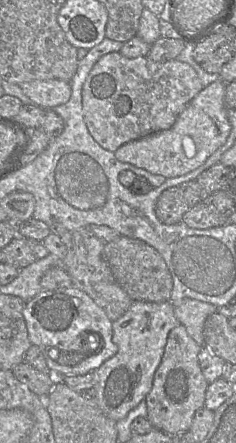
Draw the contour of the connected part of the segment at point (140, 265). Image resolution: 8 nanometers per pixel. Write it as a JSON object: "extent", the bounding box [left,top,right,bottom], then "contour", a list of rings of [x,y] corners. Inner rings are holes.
{"extent":[103,235,173,303],"contour":[[[120,235],[105,243],[103,252],[115,280],[133,301],[161,303],[170,300],[173,279],[163,257],[152,246],[142,240]]]}

